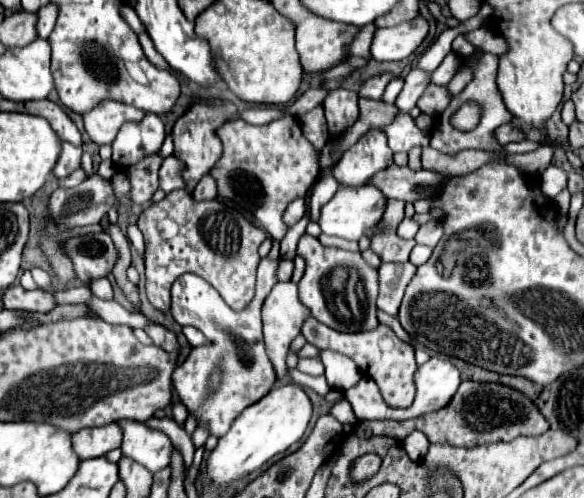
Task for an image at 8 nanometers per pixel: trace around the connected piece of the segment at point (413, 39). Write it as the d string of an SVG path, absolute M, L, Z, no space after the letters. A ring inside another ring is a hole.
M422 16L394 28L378 28L372 40L370 54L376 62L394 62L408 58L428 34L428 24Z

